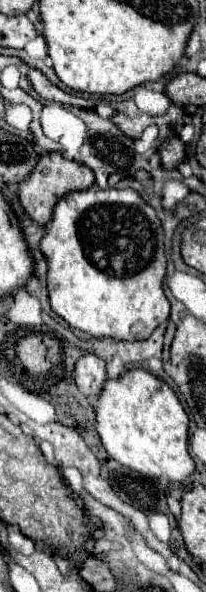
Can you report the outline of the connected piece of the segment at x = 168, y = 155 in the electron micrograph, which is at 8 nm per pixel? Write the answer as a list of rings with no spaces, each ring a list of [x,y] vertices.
[[[172,137],[160,145],[160,155],[162,155],[162,165],[166,169],[176,169],[178,163],[186,159],[186,145],[180,141],[180,137]]]

